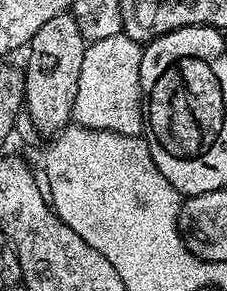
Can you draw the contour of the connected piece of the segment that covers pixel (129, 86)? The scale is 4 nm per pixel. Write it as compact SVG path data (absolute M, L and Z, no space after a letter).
M124 32L86 46L73 105L72 120L78 126L125 136L140 136L144 132L144 104L139 77L142 53L142 44L131 41Z

